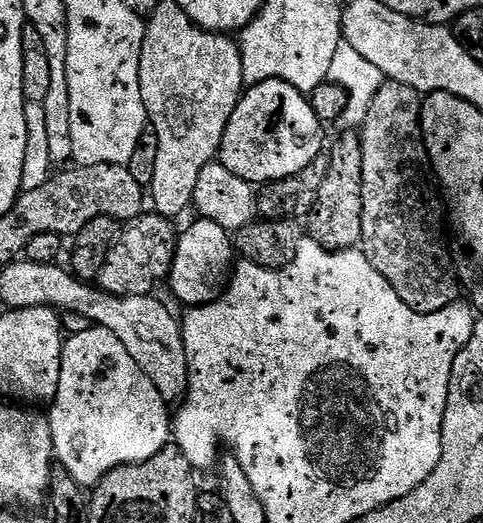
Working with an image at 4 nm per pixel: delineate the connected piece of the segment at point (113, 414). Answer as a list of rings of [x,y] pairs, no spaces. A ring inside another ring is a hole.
[[[97,326],[85,328],[85,332],[76,332],[65,339],[58,394],[50,405],[47,417],[52,431],[52,451],[59,467],[67,470],[74,482],[91,490],[100,483],[102,477],[110,474],[110,470],[123,464],[146,462],[146,458],[154,458],[154,454],[169,447],[170,408],[155,388],[154,382],[135,364],[122,342],[110,330]]]

